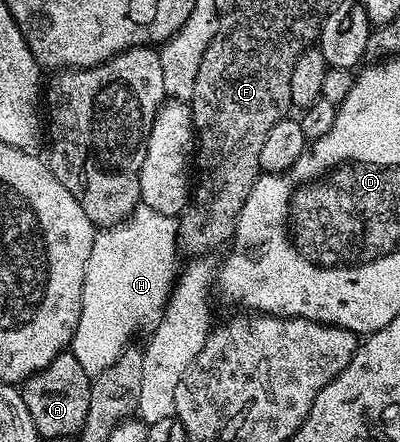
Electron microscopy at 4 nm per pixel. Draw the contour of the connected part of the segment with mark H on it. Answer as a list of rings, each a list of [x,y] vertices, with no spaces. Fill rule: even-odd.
[[[140,204],[128,219],[112,227],[97,230],[90,260],[86,265],[86,277],[83,278],[82,309],[79,311],[78,325],[70,344],[72,355],[76,356],[88,375],[95,377],[103,369],[108,369],[131,344],[131,338],[136,332],[146,327],[153,328],[163,318],[164,307],[178,277],[178,223],[175,216],[158,213],[150,206]]]

